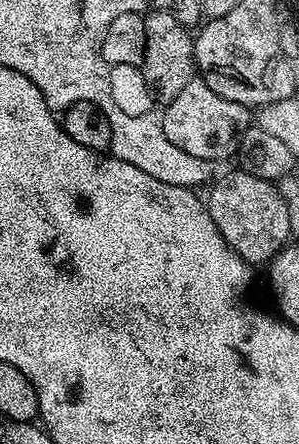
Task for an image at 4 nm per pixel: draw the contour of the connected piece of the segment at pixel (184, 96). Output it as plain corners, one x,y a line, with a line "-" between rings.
194,78
187,82
187,86
176,97
164,105
161,112
161,125
163,134
179,150
191,154
200,160
216,162
216,160
225,160
234,155
237,150
237,143
241,141
241,135
245,129
250,127
251,120
250,109
239,102
227,102
211,86
207,86
204,78

